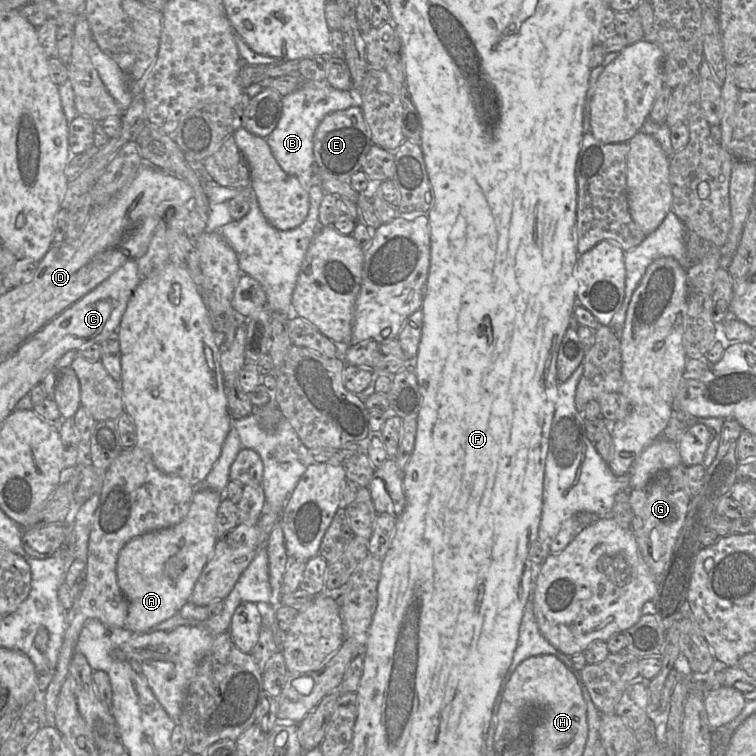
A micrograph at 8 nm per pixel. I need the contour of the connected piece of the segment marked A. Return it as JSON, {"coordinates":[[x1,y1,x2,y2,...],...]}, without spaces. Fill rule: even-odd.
{"coordinates":[[212,489,195,490,188,513,178,524,132,538,121,549,116,566,119,587,128,601,125,628,145,633,179,614,212,557,217,542,216,517,223,494]]}

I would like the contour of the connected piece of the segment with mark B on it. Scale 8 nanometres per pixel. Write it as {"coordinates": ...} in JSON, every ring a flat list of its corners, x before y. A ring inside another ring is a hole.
{"coordinates":[[303,80,292,93,282,96,282,112,274,130,266,139,273,156,280,167,295,176,309,191,316,181,316,167,313,152,315,131,323,118,335,111,345,110,358,103,358,93,333,88,326,80]]}

